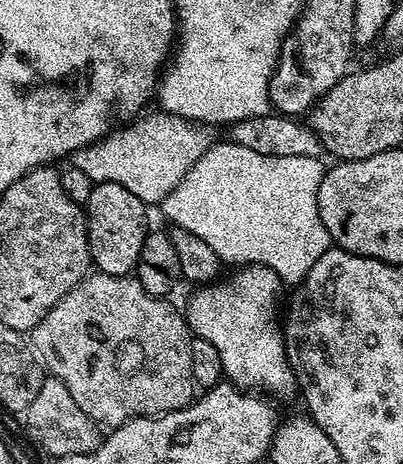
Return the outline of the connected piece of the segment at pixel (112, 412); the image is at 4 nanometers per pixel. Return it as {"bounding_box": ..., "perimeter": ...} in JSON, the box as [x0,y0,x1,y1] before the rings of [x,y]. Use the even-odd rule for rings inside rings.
{"bounding_box":[30,273,194,428],"perimeter":[[[89,273],[81,283],[74,285],[74,289],[70,289],[70,293],[66,293],[66,297],[62,297],[62,301],[58,301],[58,305],[54,305],[54,309],[50,309],[50,313],[46,313],[46,317],[42,317],[42,321],[37,327],[32,328],[30,342],[41,364],[46,368],[47,374],[53,379],[60,379],[62,385],[66,385],[66,389],[70,389],[74,401],[78,401],[82,413],[86,413],[94,422],[103,425],[105,428],[121,427],[123,423],[131,419],[164,415],[167,411],[177,411],[188,406],[194,398],[194,384],[192,370],[190,369],[192,339],[190,338],[188,320],[182,314],[181,308],[179,311],[178,308],[171,307],[168,302],[167,298],[146,293],[144,286],[134,277]]]}

